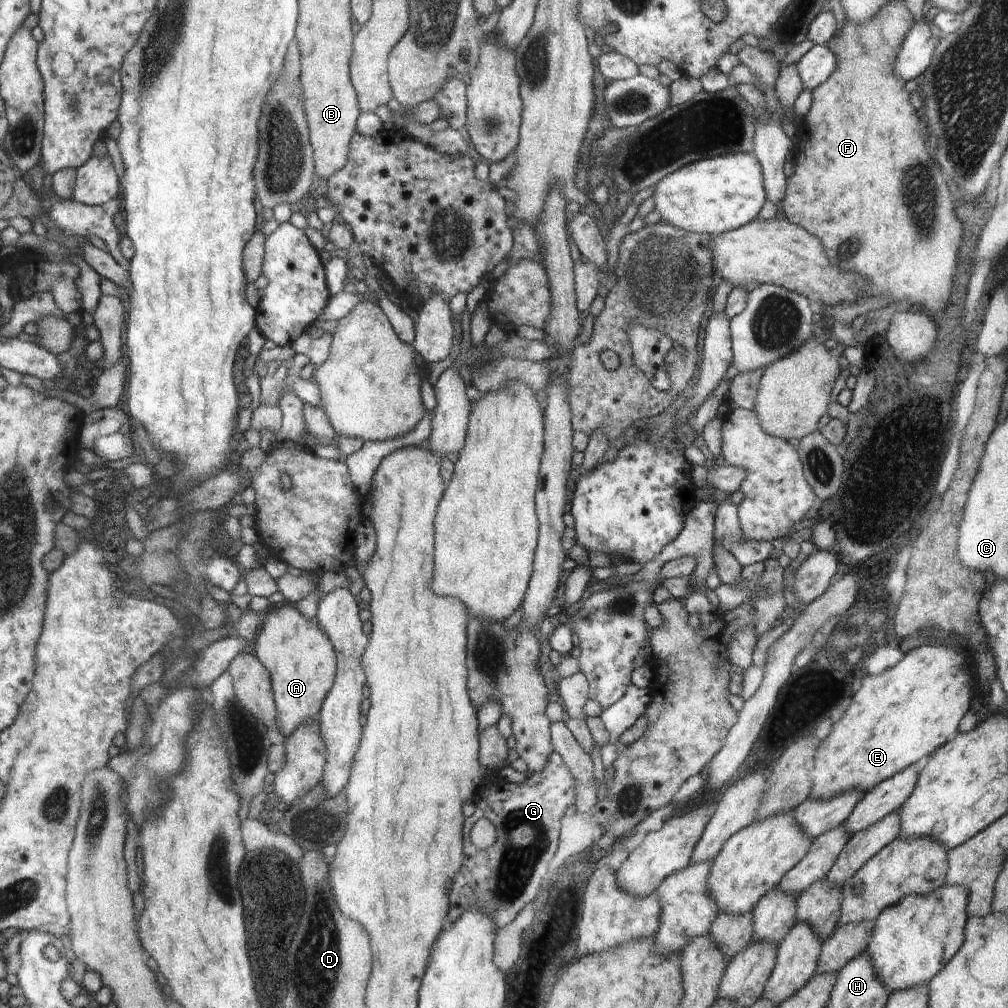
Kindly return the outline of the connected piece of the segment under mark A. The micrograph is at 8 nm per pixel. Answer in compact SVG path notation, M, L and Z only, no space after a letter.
M294 605L268 610L259 635L255 638L256 656L271 673L275 706L279 712L278 736L289 737L304 723L312 723L322 700L334 688L334 674L338 674L338 658L333 642L319 622L308 618Z

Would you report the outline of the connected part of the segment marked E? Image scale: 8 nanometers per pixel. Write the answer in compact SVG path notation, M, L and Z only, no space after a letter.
M918 646L910 650L896 666L884 670L878 676L866 676L860 690L854 694L852 704L832 726L830 736L822 742L816 754L818 776L809 797L829 799L850 789L860 789L866 793L907 766L918 765L920 758L931 755L939 746L946 745L948 740L954 740L958 736L958 724L972 702L970 696L974 680L968 670L962 674L964 660L966 658L954 648Z

